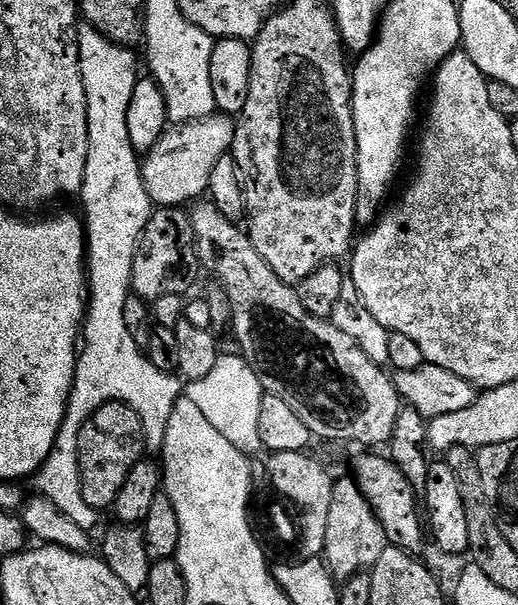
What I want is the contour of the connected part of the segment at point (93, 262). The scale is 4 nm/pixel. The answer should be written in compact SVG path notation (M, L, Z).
M86 25L79 28L79 60L81 77L85 81L87 116L89 117L89 157L83 178L82 218L87 237L87 281L89 298L87 317L81 327L81 350L75 366L75 380L67 402L67 412L57 435L57 441L43 468L37 472L38 490L65 517L73 517L77 525L94 529L100 516L85 505L81 493L79 438L81 429L97 409L106 403L129 405L141 417L147 438L146 450L163 450L165 429L173 417L173 405L181 398L178 374L157 369L133 341L125 326L125 301L132 294L131 274L139 248L139 239L149 225L153 204L145 189L140 156L130 143L128 114L134 87L139 83L139 59L130 47L122 47L97 29Z

